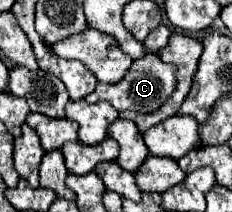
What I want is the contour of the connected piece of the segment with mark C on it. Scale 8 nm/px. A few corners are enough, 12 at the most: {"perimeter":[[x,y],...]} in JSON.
{"perimeter":[[156,54],[116,84],[98,82],[90,104],[156,112],[176,88],[176,68]]}

